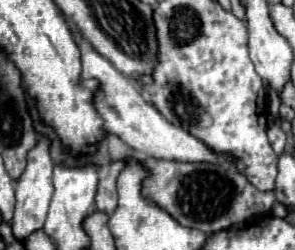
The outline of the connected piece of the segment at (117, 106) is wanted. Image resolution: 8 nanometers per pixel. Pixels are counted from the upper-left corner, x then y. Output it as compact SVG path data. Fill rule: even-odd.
M71 27L71 35L81 51L81 79L97 79L99 87L93 95L93 103L97 113L103 119L103 127L107 133L113 133L121 137L129 147L137 149L139 153L145 153L149 157L157 159L175 159L175 161L189 161L189 163L199 163L199 161L231 161L231 155L215 155L211 149L207 149L199 139L195 139L191 133L187 133L181 127L171 125L149 101L139 89L135 87L135 81L125 77L121 71L115 69L111 61L101 57L89 41L81 35L77 27Z

